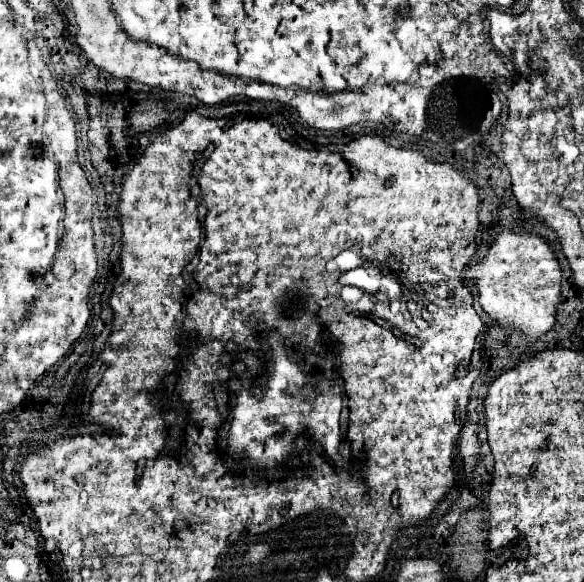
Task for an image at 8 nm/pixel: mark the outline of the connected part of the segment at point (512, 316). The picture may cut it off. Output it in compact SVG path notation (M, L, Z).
M503 232L489 248L485 260L463 272L465 280L477 284L483 310L501 326L523 330L529 338L539 338L555 324L559 304L561 268L549 244L535 234Z

